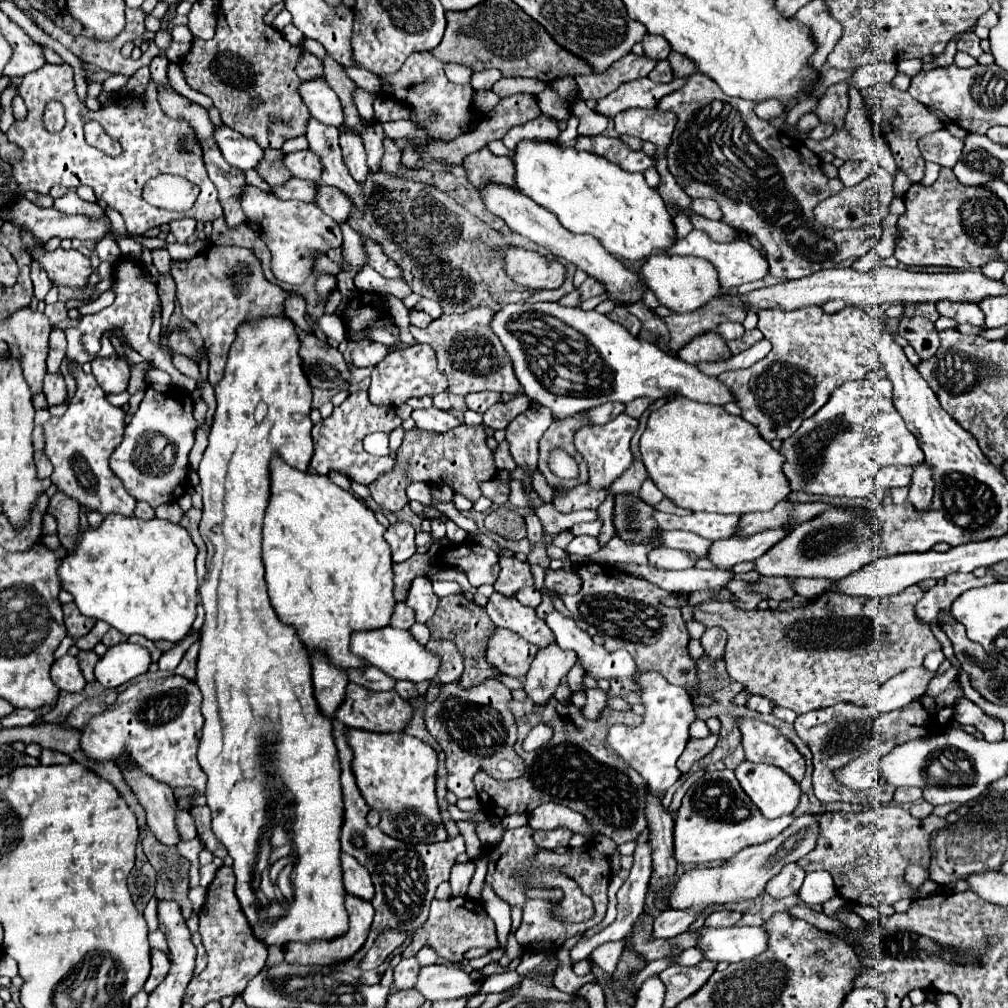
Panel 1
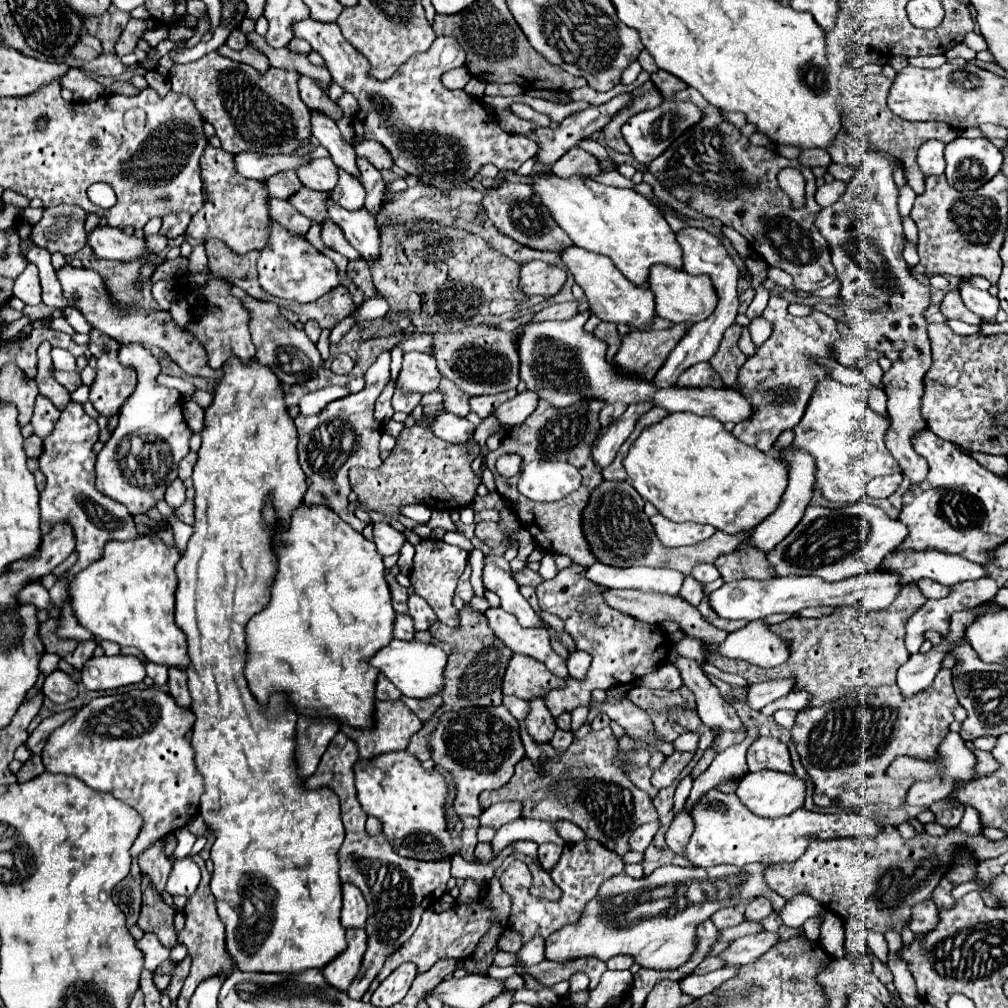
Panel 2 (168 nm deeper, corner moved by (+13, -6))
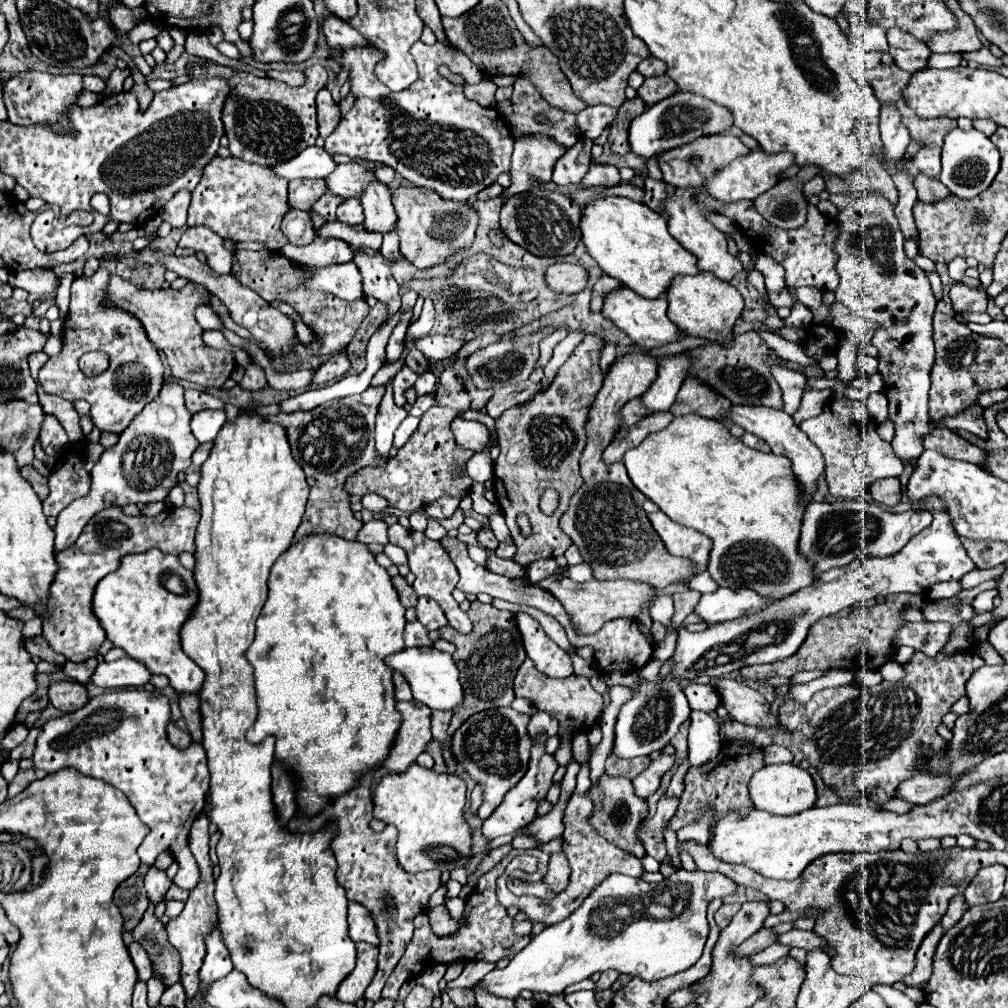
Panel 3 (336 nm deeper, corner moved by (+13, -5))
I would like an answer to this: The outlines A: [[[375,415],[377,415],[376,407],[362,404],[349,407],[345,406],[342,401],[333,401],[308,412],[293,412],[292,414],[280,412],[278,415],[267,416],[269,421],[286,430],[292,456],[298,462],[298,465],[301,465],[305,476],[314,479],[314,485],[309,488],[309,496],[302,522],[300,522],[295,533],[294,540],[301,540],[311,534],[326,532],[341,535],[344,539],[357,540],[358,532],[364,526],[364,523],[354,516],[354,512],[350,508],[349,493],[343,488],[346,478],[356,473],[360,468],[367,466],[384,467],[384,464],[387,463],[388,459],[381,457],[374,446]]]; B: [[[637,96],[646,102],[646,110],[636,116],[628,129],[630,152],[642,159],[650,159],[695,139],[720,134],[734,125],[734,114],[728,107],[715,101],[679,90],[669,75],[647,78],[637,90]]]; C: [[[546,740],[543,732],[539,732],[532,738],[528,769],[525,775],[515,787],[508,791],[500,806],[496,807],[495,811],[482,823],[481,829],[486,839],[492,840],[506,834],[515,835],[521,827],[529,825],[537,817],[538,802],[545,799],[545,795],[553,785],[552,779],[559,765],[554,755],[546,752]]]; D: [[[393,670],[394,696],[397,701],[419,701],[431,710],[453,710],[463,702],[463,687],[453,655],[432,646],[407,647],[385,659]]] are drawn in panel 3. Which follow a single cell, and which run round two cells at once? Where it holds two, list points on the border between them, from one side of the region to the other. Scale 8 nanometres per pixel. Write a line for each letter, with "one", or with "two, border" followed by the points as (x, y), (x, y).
A: one
B: two, border (678, 89), (676, 92), (647, 107)
C: one
D: two, border (393, 672), (396, 671), (403, 677), (413, 699)

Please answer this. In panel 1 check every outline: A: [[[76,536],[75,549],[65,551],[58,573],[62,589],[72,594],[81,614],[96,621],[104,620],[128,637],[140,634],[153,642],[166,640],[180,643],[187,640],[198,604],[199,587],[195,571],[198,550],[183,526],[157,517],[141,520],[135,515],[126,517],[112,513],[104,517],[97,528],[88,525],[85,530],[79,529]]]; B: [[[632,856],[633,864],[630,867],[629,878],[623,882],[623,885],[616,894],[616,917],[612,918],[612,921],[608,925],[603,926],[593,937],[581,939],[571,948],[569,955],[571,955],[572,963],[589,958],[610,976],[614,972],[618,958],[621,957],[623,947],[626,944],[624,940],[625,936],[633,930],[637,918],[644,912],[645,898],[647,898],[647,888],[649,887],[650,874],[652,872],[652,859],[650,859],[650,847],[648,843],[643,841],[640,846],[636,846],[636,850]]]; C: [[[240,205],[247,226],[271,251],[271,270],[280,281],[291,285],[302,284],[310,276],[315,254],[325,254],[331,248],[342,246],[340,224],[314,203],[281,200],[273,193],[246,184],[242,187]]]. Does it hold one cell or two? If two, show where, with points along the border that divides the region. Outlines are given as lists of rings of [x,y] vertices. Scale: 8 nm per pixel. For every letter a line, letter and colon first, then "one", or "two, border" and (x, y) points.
A: one
B: two, border (623, 939), (603, 942), (589, 957)
C: one

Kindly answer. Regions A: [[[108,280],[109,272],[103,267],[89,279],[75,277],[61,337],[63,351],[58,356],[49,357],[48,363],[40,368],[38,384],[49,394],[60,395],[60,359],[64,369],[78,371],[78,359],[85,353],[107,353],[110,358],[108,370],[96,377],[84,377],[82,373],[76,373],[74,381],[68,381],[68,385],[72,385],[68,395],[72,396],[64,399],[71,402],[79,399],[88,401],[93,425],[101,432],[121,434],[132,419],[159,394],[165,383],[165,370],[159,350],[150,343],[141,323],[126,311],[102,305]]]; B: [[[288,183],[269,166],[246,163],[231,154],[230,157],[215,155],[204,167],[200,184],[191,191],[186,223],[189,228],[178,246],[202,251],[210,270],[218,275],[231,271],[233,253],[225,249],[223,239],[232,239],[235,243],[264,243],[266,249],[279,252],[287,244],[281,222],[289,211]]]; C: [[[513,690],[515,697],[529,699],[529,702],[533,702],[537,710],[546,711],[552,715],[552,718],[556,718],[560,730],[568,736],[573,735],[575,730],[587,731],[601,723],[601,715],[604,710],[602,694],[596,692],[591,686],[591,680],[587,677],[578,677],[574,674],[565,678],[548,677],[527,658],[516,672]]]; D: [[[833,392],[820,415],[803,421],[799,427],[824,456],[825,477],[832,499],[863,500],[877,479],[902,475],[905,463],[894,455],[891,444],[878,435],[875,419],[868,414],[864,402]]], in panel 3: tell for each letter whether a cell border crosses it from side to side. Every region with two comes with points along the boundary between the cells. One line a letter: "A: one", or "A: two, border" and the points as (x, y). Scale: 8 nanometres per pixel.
A: one
B: two, border (189, 228), (198, 225), (207, 226), (223, 238)
C: one
D: one

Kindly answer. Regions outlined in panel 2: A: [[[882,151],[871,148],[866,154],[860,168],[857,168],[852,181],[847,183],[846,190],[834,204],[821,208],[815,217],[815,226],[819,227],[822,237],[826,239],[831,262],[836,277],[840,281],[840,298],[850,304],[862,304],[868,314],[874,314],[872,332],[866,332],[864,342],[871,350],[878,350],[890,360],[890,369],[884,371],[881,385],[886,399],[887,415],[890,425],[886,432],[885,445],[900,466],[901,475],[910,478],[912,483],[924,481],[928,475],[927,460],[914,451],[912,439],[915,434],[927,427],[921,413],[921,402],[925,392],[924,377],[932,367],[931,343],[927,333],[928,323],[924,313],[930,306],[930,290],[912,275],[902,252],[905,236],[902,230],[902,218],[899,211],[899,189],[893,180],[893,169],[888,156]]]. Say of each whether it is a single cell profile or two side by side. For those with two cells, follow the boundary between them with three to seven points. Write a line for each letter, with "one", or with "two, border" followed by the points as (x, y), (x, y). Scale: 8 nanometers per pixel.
A: one

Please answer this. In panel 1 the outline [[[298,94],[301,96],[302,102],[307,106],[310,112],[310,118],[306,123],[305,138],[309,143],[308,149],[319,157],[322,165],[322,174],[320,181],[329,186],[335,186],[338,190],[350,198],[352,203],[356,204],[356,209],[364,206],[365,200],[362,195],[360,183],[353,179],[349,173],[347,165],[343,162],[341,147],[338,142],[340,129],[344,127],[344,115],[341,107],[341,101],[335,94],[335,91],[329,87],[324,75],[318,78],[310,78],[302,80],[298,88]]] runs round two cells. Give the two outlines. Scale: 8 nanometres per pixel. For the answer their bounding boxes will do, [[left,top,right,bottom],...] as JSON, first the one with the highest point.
[[298,75,344,129],[305,117,364,209]]

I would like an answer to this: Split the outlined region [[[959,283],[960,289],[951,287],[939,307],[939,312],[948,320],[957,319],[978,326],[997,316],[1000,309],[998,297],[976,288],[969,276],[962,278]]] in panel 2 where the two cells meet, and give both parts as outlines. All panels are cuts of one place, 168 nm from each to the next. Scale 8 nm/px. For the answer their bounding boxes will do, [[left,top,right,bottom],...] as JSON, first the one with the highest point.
[[959,276,1000,323],[939,287,983,326]]

